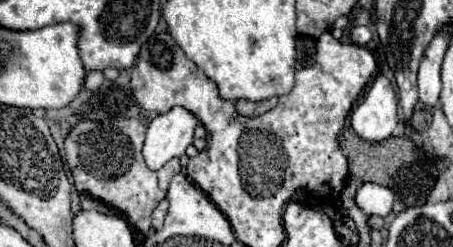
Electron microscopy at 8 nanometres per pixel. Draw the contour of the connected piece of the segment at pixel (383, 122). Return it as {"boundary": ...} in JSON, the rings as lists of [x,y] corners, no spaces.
{"boundary":[[[377,74],[365,98],[351,112],[351,128],[369,142],[387,140],[397,126],[395,88],[385,74]]]}

